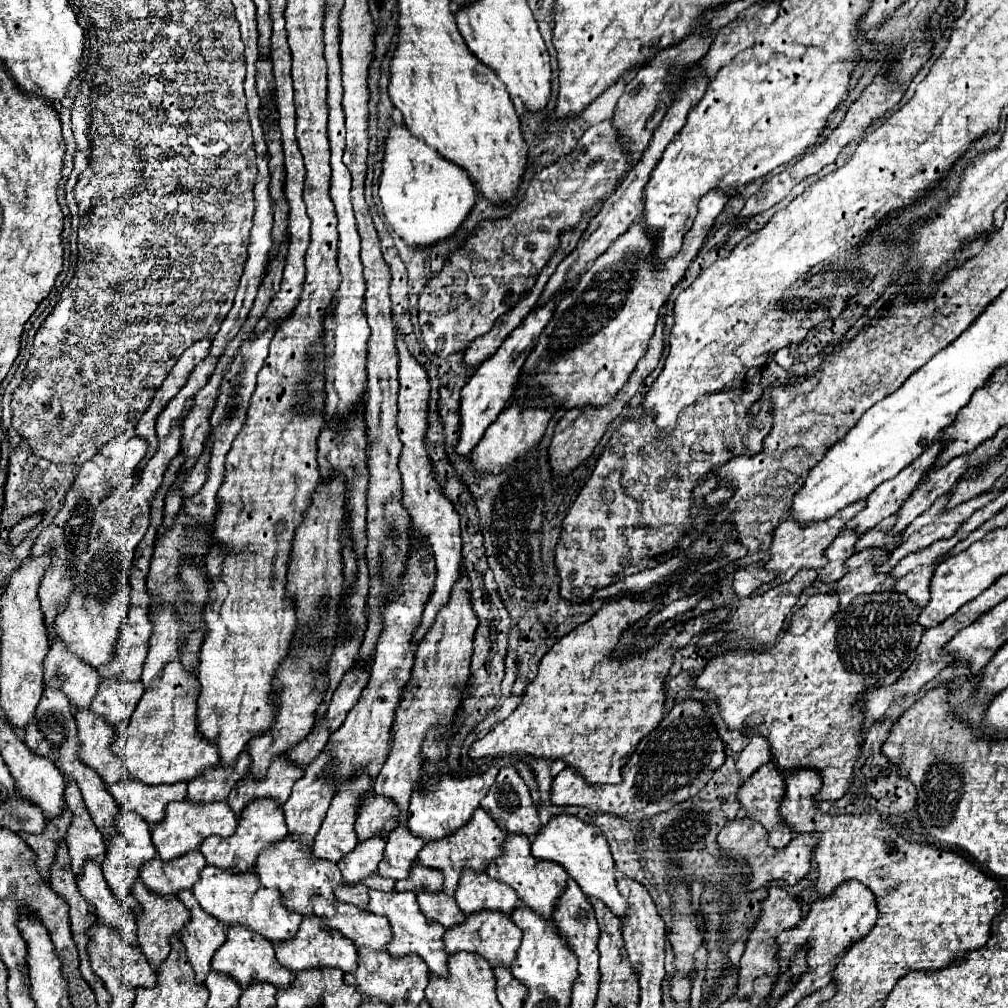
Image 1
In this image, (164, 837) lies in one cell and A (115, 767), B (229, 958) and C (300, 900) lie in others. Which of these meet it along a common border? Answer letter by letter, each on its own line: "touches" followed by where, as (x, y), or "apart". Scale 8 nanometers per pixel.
A: apart
B: apart
C: apart

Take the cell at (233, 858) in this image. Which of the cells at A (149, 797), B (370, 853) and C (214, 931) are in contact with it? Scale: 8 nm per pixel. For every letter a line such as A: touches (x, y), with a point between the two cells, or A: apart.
A: apart
B: apart
C: apart

